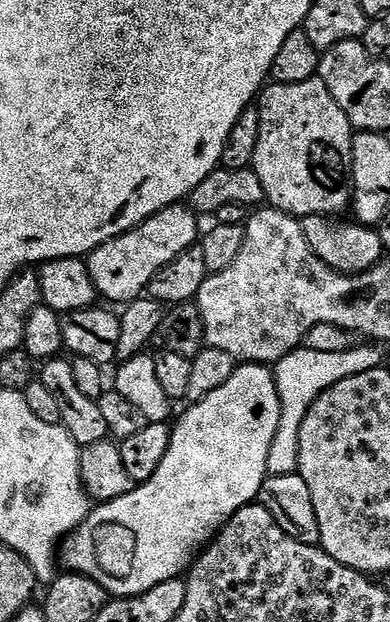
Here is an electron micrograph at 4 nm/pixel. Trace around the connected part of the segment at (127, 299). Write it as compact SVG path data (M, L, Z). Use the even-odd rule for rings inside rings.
M188 204L167 206L162 212L150 216L140 226L135 226L117 238L111 238L97 250L87 255L90 280L94 280L94 288L101 299L109 298L112 302L127 304L136 301L147 291L154 276L170 260L182 256L192 246L197 245L201 237L201 219Z

